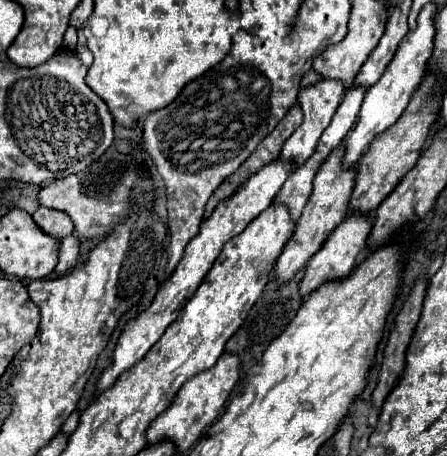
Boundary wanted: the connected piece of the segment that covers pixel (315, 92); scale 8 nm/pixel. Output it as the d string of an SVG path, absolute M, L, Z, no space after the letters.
M329 78L319 80L317 84L305 86L305 88L299 90L297 100L299 100L299 106L301 106L301 110L303 110L303 122L301 122L301 126L289 136L289 140L285 142L285 146L283 146L283 150L281 150L281 158L293 160L295 166L301 166L301 164L315 152L315 146L317 146L323 130L329 126L329 122L331 122L337 106L341 104L343 94L345 94L345 84L341 84L341 82L337 82L337 80L329 80Z

